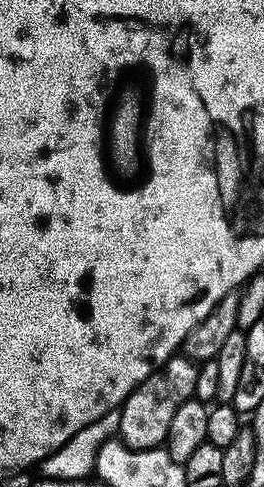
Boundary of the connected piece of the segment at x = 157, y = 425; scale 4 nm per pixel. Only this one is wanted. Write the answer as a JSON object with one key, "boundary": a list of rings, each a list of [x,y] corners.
{"boundary":[[[167,358],[160,369],[154,371],[146,380],[142,380],[142,384],[134,388],[134,392],[130,392],[130,396],[120,407],[119,441],[132,450],[154,450],[163,447],[168,440],[174,412],[178,412],[182,403],[193,401],[194,384],[198,384],[199,371],[199,365],[191,358]]]}

